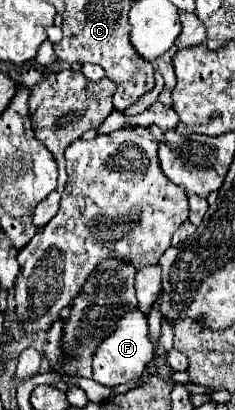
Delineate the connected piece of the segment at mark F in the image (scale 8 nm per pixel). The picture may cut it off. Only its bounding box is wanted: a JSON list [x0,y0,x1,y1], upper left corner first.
[92,308,154,386]

